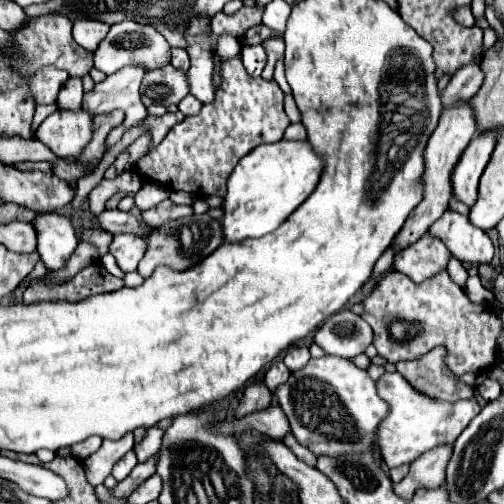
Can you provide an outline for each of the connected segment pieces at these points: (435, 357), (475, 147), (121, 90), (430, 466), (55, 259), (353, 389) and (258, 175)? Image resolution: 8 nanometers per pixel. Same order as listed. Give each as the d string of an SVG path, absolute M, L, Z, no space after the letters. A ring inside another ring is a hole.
M435 348L427 356L411 362L399 362L397 372L419 392L445 400L457 402L475 396L475 388L459 382L453 376L445 374L445 348Z
M491 130L491 132L475 136L469 142L469 146L463 150L459 162L455 164L455 168L451 172L453 198L467 204L469 208L477 202L479 176L483 174L483 170L485 170L485 166L487 166L487 162L491 158L497 132L499 130Z
M141 66L123 68L107 76L101 84L95 84L83 98L83 110L97 116L121 108L126 114L123 124L132 127L147 116L147 110L139 98L139 86L145 76Z
M439 446L433 452L423 454L411 464L411 472L393 486L393 490L405 498L411 500L417 488L439 488L445 484L445 466L451 456L451 446Z
M37 212L33 226L37 230L37 252L49 270L65 266L77 246L77 234L71 220L59 212Z
M337 356L311 358L309 364L303 370L293 372L287 384L273 396L289 418L297 442L315 456L343 456L345 452L379 454L375 432L389 414L389 404L377 394L375 380L353 362Z
M279 140L261 144L243 156L227 182L227 196L223 202L225 216L221 220L227 242L245 238L259 238L279 228L289 214L303 204L315 190L323 172L323 158L311 150L307 140Z

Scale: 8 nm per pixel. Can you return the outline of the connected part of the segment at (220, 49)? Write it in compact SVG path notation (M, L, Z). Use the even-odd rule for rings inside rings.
M221 34L219 40L217 40L217 56L219 58L233 58L241 52L241 44L235 36L229 36L229 34Z

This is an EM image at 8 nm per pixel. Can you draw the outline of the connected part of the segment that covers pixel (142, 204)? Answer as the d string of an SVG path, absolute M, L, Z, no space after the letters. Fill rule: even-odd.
M149 182L149 184L141 186L141 190L137 192L135 204L137 204L139 210L149 210L149 208L157 206L161 200L167 200L167 198L169 198L169 188Z

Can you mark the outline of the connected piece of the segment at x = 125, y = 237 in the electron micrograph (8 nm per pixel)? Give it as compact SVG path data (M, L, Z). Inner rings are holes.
M117 234L109 252L115 256L119 268L123 272L135 272L141 256L145 254L145 240L133 234Z

